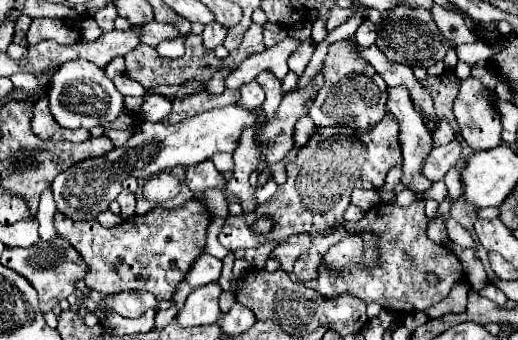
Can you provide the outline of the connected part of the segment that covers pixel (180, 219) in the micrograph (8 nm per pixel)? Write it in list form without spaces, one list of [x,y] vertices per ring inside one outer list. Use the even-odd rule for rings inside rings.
[[[187,200],[175,208],[153,208],[143,216],[123,220],[113,228],[103,228],[97,220],[73,222],[63,214],[55,214],[55,230],[65,236],[79,254],[89,262],[91,270],[85,276],[87,286],[103,294],[123,290],[145,290],[157,300],[171,300],[179,280],[185,280],[189,266],[203,254],[211,212],[203,200]]]

